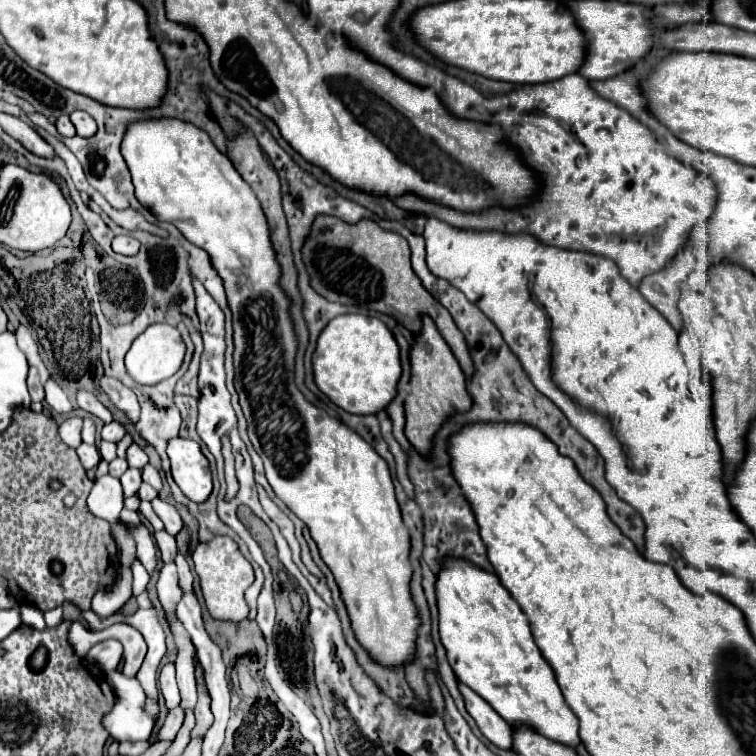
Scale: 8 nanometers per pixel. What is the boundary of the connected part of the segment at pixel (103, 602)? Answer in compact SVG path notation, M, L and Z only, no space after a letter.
M122 569L120 577L108 591L98 591L92 599L92 611L98 613L98 617L112 617L120 607L130 599L132 595L132 571Z

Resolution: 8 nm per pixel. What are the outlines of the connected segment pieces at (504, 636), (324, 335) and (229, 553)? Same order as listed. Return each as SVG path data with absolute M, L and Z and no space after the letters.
M448 557L448 565L444 565L444 573L436 577L436 603L438 603L438 625L440 625L440 641L446 649L448 663L454 669L456 677L476 691L482 699L486 699L492 709L506 719L510 725L530 725L544 737L558 741L568 747L576 747L580 743L578 737L578 719L564 703L564 697L558 689L554 671L544 661L540 649L534 643L530 633L530 623L512 595L506 593L506 587L498 581L494 573L488 573L474 563Z
M366 315L334 317L318 337L312 369L316 387L338 407L356 415L374 415L384 409L396 395L396 383L402 371L394 335L380 319Z
M214 537L208 543L200 543L192 553L194 569L200 577L200 587L204 593L206 607L214 619L222 621L242 621L248 617L248 605L244 601L244 591L254 581L252 565L244 559L238 545L230 537Z

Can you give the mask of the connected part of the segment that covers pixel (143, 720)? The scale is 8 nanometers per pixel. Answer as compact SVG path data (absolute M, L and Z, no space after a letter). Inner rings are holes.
M110 671L108 685L114 691L114 709L102 717L102 725L112 739L124 741L144 741L150 739L154 721L144 713L144 691L136 677L126 677L120 671Z

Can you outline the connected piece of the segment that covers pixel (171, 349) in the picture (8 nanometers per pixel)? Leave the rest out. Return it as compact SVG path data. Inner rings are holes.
M154 323L144 333L140 333L134 339L134 343L130 345L130 349L126 353L126 369L136 383L156 385L160 381L172 377L180 369L184 351L186 351L186 347L184 347L184 341L176 327L172 327L168 323Z

